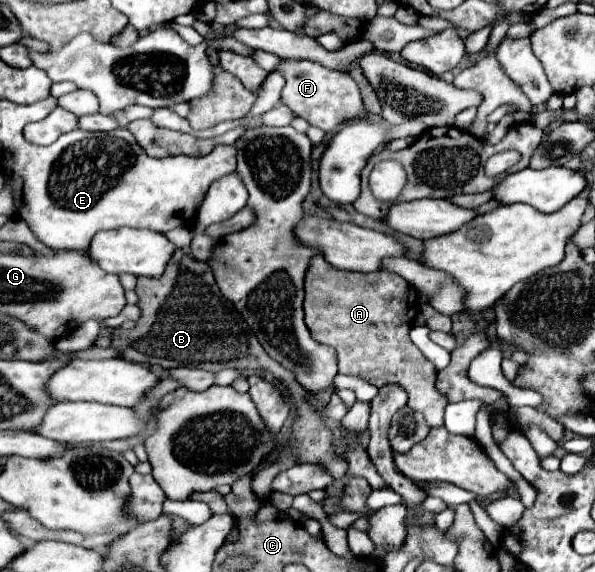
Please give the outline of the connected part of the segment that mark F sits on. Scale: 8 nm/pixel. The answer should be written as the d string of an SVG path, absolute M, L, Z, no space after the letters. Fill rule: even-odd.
M282 61L276 67L276 71L280 71L286 77L286 85L282 91L284 105L288 105L292 111L296 111L298 117L306 119L310 125L320 127L326 133L334 131L340 123L358 117L362 119L368 115L360 97L360 89L348 73L322 67L314 61Z

